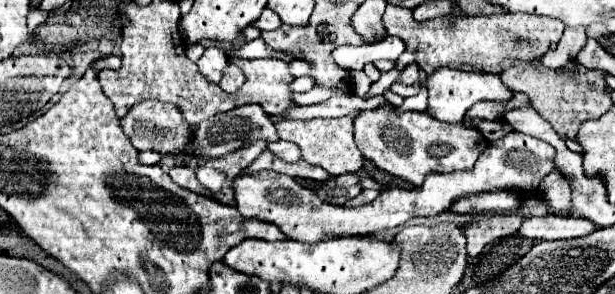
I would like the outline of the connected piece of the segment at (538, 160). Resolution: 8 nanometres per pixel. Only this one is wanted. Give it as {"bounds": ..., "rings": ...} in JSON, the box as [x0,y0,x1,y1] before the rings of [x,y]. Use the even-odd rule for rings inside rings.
{"bounds":[233,131,555,243],"rings":[[[511,131],[503,139],[489,145],[483,155],[477,159],[471,171],[455,171],[455,173],[431,173],[423,187],[415,189],[383,189],[379,197],[363,207],[339,207],[329,205],[317,197],[315,191],[293,185],[285,175],[273,171],[261,171],[255,175],[239,175],[233,181],[235,189],[235,205],[243,217],[257,217],[261,221],[269,221],[277,225],[289,239],[301,243],[315,243],[333,237],[349,237],[349,235],[367,235],[381,233],[385,229],[393,229],[397,225],[407,223],[415,217],[435,217],[449,209],[449,205],[473,193],[485,193],[493,189],[519,189],[533,191],[539,187],[541,179],[553,171],[555,149],[549,143],[527,137],[523,133]]]}

